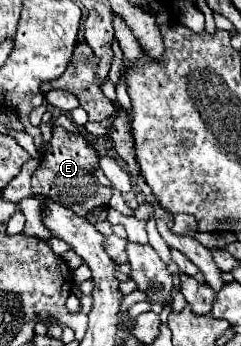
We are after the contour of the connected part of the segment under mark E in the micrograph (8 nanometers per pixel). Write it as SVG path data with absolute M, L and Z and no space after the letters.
M53 127L53 139L49 141L47 151L39 169L33 173L31 183L35 193L49 195L55 203L69 207L73 213L87 215L97 207L107 207L111 199L111 187L105 187L97 181L95 171L99 169L99 151L81 135L75 135L63 127Z

